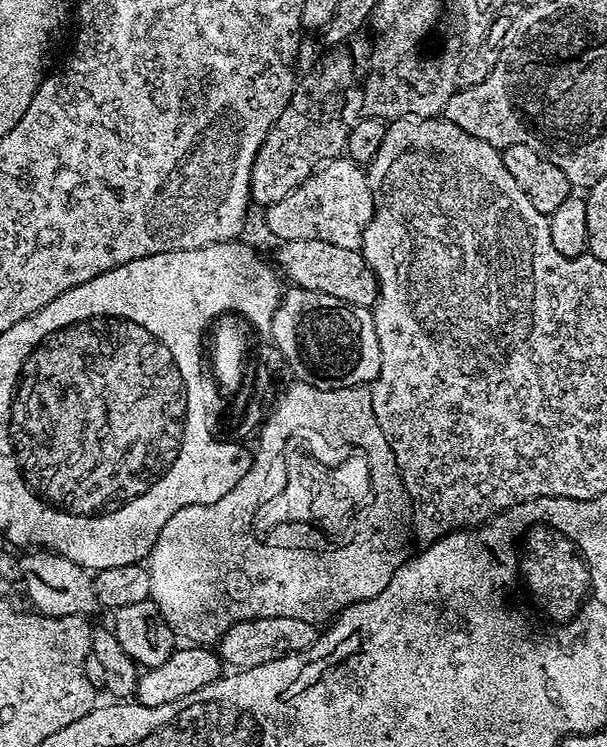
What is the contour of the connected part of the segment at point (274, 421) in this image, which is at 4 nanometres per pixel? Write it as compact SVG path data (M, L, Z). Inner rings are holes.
M309 386L309 388L289 387L287 391L288 400L277 399L277 409L274 410L274 414L270 414L263 421L264 429L260 432L260 449L255 449L252 465L248 473L242 478L242 482L238 482L238 486L234 486L234 490L230 490L230 494L226 494L226 498L218 498L218 502L213 504L191 504L182 510L178 510L178 514L174 514L166 522L166 526L162 526L152 551L146 557L146 567L150 574L150 590L152 591L150 599L156 603L158 610L162 610L162 614L166 618L168 625L172 627L173 633L177 637L185 636L188 639L185 641L191 642L193 645L215 645L219 641L220 635L226 630L230 630L230 626L254 618L296 618L304 619L313 625L319 622L318 620L325 619L324 621L327 621L339 614L342 609L354 606L363 600L374 598L382 590L386 590L390 578L402 563L400 551L404 548L404 540L400 537L400 531L406 528L406 509L409 507L408 497L404 495L404 483L400 477L394 454L390 450L390 442L386 442L386 434L382 434L382 426L378 426L378 418L374 418L371 391L364 386L343 388L342 390L322 390L314 386ZM334 442L360 442L364 446L364 454L368 458L372 458L372 466L366 466L366 476L372 476L374 494L380 496L374 502L374 506L358 504L354 510L346 512L344 500L338 502L336 500L336 490L318 476L318 470L314 466L318 462L314 462L312 455L315 452L325 452ZM284 524L306 524L306 526L310 526L312 530L316 530L324 538L324 546L322 548L310 548L310 550L306 548L306 550L302 550L302 548L284 548L284 546L272 544L270 542L272 532L276 532Z

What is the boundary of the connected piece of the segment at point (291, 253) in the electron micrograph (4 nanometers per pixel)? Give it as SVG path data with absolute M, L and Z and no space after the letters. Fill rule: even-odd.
M314 238L285 240L279 247L275 263L285 281L292 280L288 282L297 288L330 294L330 298L338 298L344 304L360 310L368 310L375 305L376 297L380 295L380 283L376 281L374 270L370 270L363 251L334 246L334 242L322 242Z

